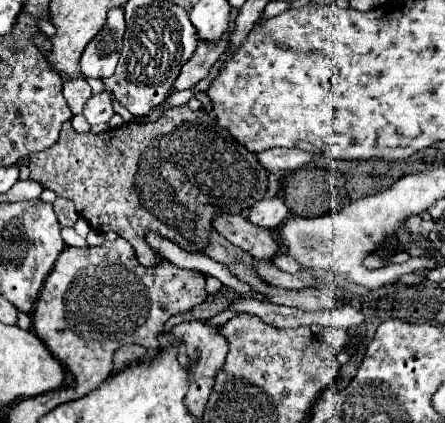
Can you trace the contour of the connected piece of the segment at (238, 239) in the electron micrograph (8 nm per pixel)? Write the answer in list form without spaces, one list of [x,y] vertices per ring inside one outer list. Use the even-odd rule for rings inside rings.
[[[241,214],[215,218],[213,228],[237,248],[249,252],[255,260],[273,260],[279,252],[279,244],[273,232],[253,226]]]

